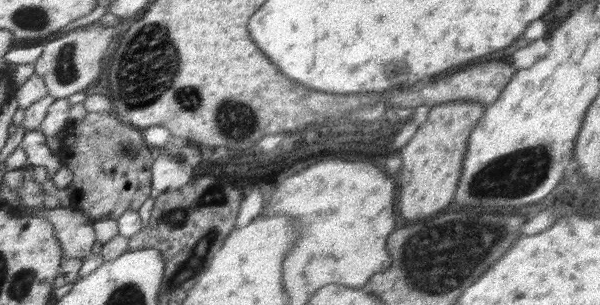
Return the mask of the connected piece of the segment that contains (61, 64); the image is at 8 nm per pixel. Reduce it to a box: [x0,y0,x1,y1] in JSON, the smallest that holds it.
[36,23,119,99]

